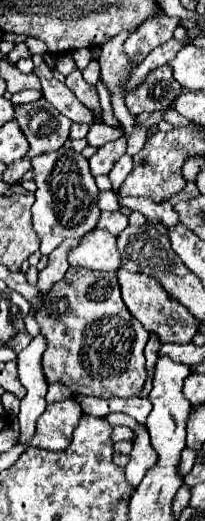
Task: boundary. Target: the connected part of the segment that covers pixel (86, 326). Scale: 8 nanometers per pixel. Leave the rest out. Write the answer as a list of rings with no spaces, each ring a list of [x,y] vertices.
[[[68,268],[66,276],[52,286],[52,290],[42,298],[44,304],[36,308],[34,320],[40,326],[40,334],[48,340],[46,352],[42,356],[42,370],[48,384],[64,384],[74,394],[98,396],[98,398],[134,398],[142,392],[148,370],[144,358],[144,346],[148,342],[148,332],[144,326],[128,312],[120,298],[120,284],[116,272],[96,272],[88,268]]]

